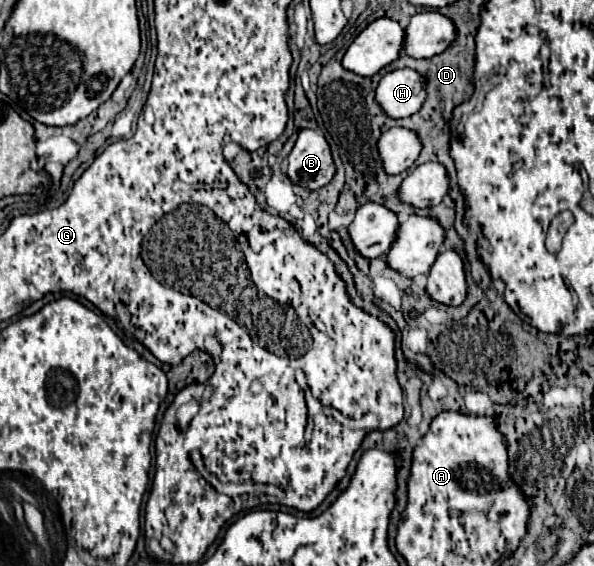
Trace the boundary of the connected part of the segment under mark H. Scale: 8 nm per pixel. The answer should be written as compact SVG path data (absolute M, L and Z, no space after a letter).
M396 69L382 77L376 89L378 103L390 117L410 117L426 101L426 79L416 69Z

